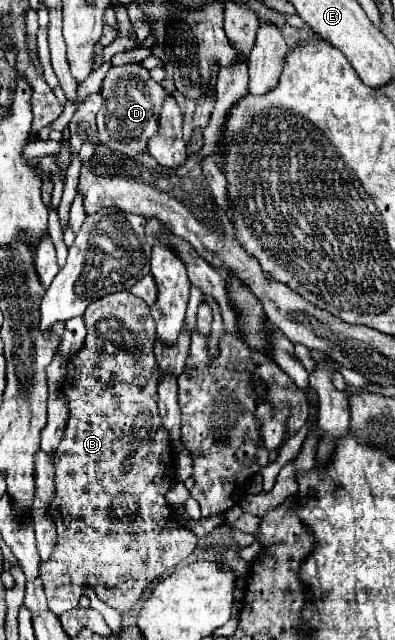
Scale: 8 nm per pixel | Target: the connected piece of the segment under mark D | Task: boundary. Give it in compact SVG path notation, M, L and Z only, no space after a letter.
M140 64L112 66L102 84L104 104L96 116L100 144L128 158L140 152L146 152L146 140L156 134L160 104L164 96L166 96L166 90L158 82L150 80L148 70L144 70Z

